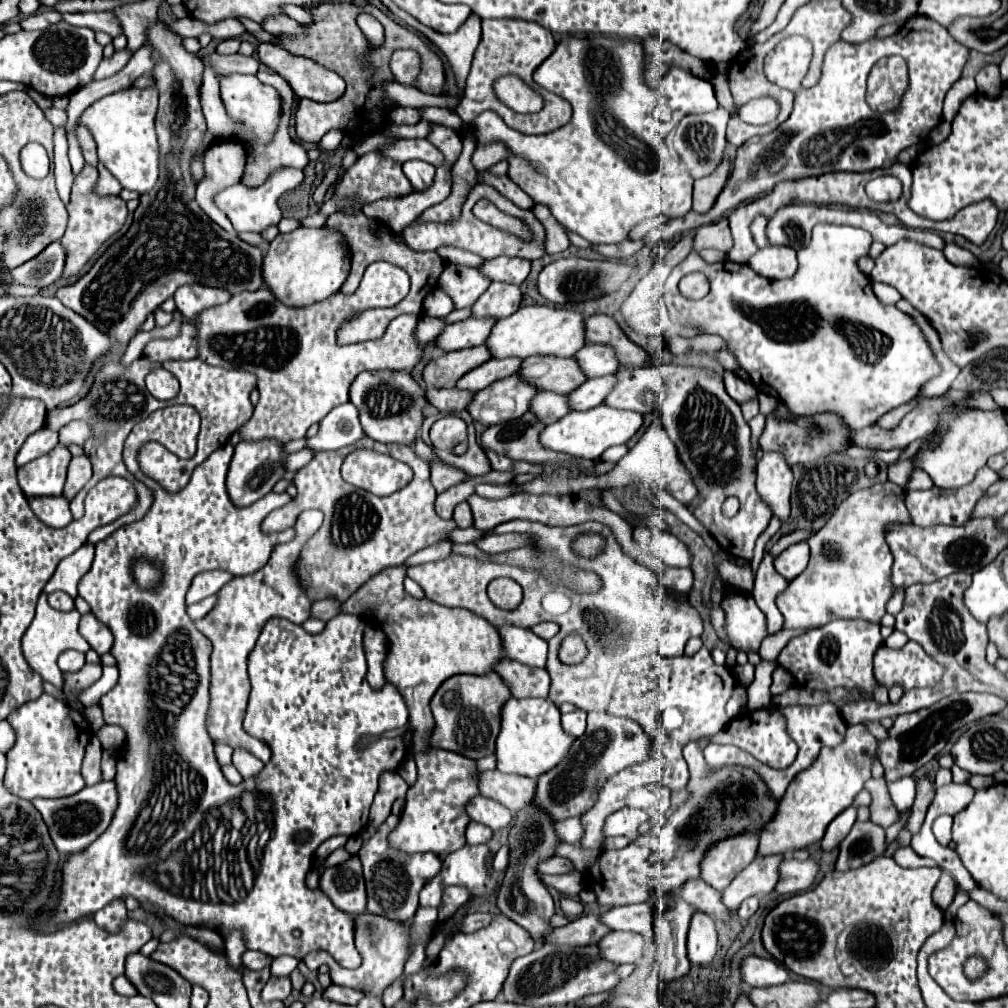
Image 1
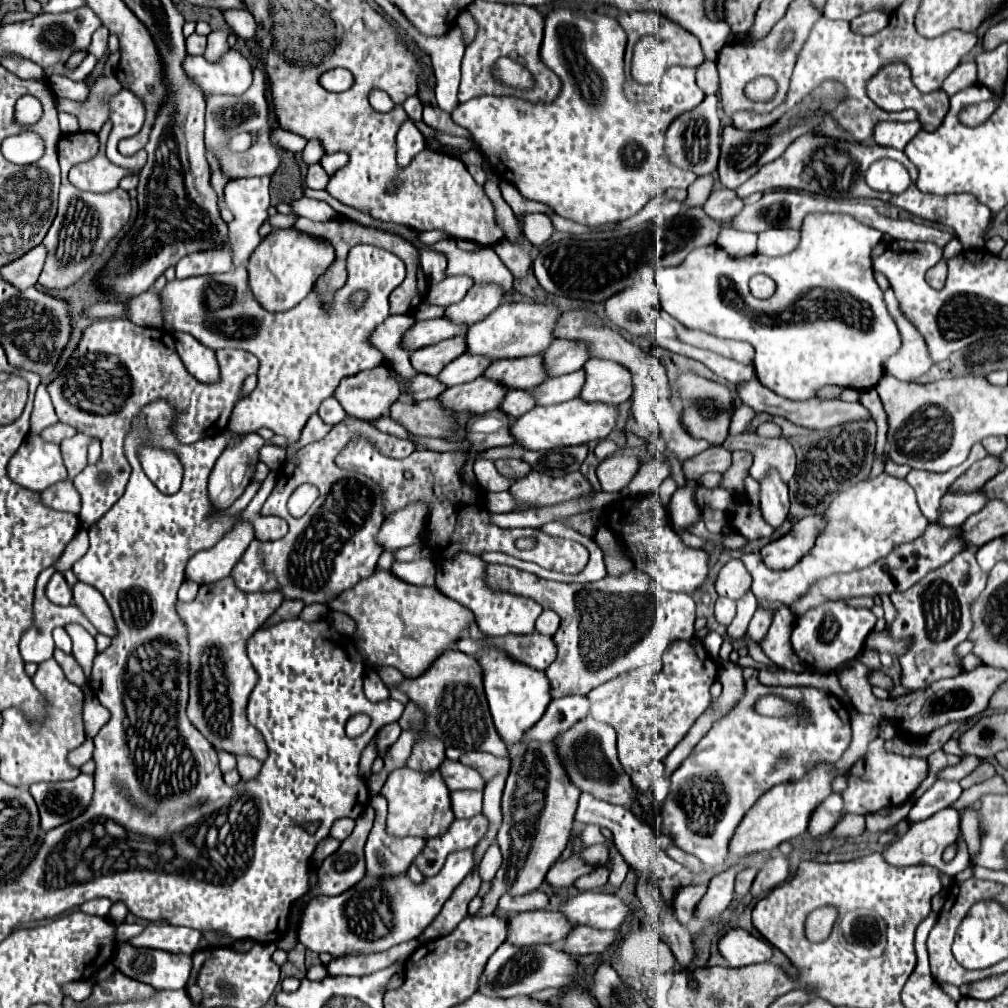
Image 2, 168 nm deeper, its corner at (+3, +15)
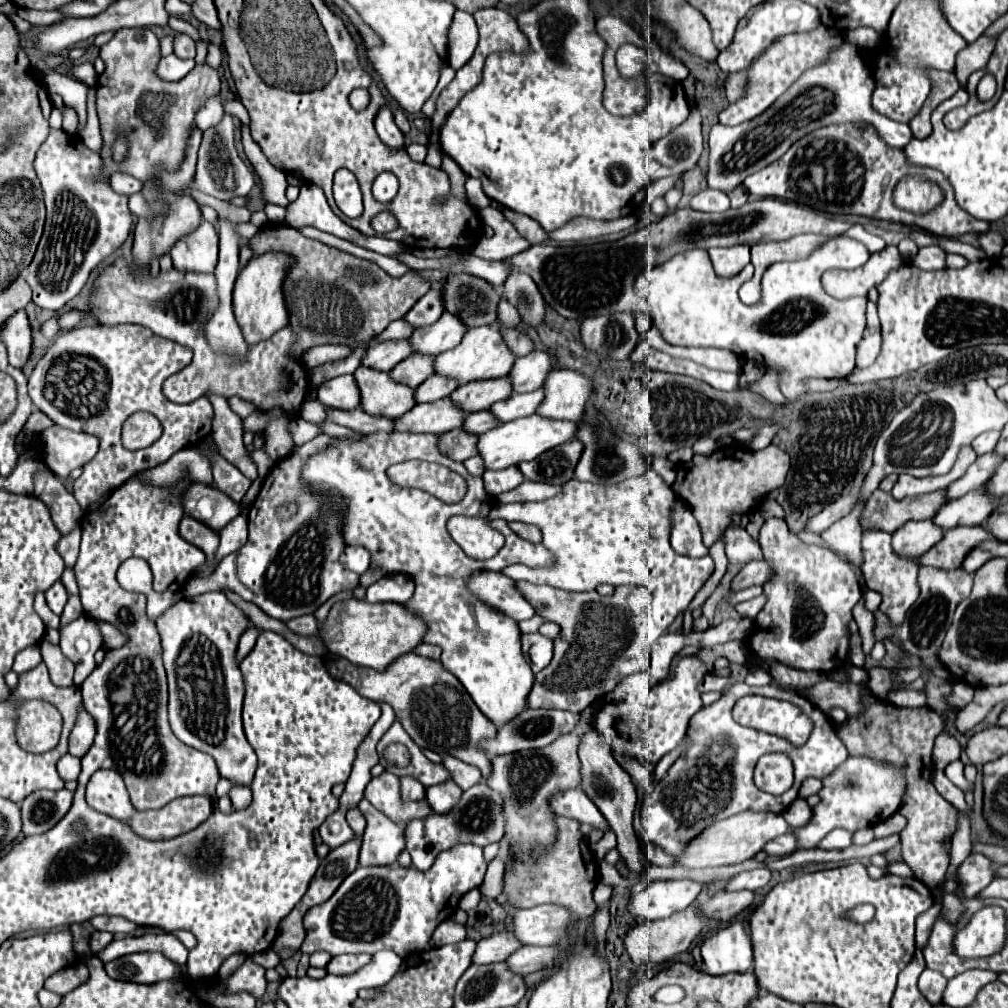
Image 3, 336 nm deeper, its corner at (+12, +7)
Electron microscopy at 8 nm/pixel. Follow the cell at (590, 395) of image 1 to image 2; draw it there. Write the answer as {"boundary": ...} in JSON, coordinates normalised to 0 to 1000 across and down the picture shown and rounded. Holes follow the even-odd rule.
{"boundary":[[[571,368],[556,374],[544,374],[526,390],[532,396],[532,402],[548,402],[573,394],[577,382],[579,382],[579,368]]]}

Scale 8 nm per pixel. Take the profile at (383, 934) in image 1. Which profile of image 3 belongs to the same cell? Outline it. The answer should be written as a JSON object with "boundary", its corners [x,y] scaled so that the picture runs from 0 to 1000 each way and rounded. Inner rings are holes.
{"boundary":[[[453,838],[436,846],[426,864],[400,862],[396,856],[384,860],[354,860],[340,874],[334,886],[320,898],[303,906],[301,945],[324,943],[328,949],[338,945],[374,945],[380,941],[404,949],[412,943],[424,943],[434,918],[453,904],[455,892],[479,876],[483,856],[473,838]]]}

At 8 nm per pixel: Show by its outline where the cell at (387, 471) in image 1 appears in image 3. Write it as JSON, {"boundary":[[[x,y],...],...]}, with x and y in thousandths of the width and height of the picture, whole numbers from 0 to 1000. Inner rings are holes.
{"boundary":[[[392,428],[370,430],[364,432],[362,438],[340,436],[330,445],[311,451],[301,463],[301,473],[309,483],[328,491],[332,489],[344,497],[346,507],[340,523],[344,541],[364,543],[370,551],[368,561],[376,561],[384,568],[404,568],[410,572],[412,588],[402,600],[424,616],[426,626],[420,636],[439,644],[439,662],[459,678],[477,707],[485,711],[493,723],[495,719],[519,707],[519,703],[523,703],[523,691],[527,688],[531,670],[517,650],[517,626],[509,614],[475,600],[463,588],[461,576],[473,564],[497,566],[509,559],[519,559],[523,563],[551,561],[551,551],[543,547],[539,539],[525,539],[517,535],[503,523],[503,517],[493,515],[485,517],[485,521],[501,533],[499,545],[483,557],[471,557],[463,553],[459,545],[447,535],[441,519],[449,511],[481,515],[491,497],[479,485],[479,477],[475,473],[467,473],[459,459],[447,457],[438,449],[436,432],[430,430],[414,432]],[[406,455],[436,459],[455,469],[463,479],[461,493],[455,499],[441,499],[418,485],[390,481],[382,471],[384,463]]]}

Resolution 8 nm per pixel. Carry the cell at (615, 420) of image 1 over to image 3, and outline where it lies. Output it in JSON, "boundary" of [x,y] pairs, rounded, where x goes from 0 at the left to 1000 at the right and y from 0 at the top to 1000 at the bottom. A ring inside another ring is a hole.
{"boundary":[[[527,412],[527,414],[497,420],[491,426],[485,426],[483,430],[475,432],[473,445],[481,457],[481,465],[501,465],[517,457],[529,457],[543,445],[549,445],[551,441],[559,441],[566,436],[572,436],[572,428],[574,428],[574,422],[570,418],[553,418],[545,414]]]}

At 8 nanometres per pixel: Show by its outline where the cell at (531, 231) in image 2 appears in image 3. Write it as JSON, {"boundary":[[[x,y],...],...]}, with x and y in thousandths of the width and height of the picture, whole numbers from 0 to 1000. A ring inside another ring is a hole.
{"boundary":[[[481,205],[475,209],[477,217],[481,223],[489,225],[491,233],[487,237],[477,235],[475,241],[467,247],[469,253],[477,257],[487,257],[487,259],[497,259],[509,253],[515,253],[527,245],[527,241],[515,233],[511,223],[491,205]]]}

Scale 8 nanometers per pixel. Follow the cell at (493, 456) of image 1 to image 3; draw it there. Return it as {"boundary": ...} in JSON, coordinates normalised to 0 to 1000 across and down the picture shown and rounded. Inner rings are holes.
{"boundary":[[[503,463],[503,465],[495,465],[495,467],[481,467],[479,469],[479,479],[481,479],[481,485],[487,493],[493,493],[501,487],[507,487],[511,485],[513,481],[519,479],[519,469],[513,465],[513,463]]]}

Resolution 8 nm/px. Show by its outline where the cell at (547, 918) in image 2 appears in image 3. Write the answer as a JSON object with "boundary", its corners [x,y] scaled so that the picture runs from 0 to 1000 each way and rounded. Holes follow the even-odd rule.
{"boundary":[[[505,922],[493,924],[473,936],[469,955],[483,957],[483,955],[501,953],[511,941],[515,941],[515,934],[511,934],[511,926],[507,926]]]}

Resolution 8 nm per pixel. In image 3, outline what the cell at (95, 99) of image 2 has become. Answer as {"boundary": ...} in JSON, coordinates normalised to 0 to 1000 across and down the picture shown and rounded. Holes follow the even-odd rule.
{"boundary":[[[63,106],[63,130],[76,132],[76,128],[78,128],[78,116],[76,116],[74,108]]]}

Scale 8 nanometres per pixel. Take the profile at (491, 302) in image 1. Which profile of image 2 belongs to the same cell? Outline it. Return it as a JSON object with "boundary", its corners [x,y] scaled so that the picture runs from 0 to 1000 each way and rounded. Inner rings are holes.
{"boundary":[[[470,283],[462,295],[446,303],[440,309],[440,314],[452,322],[470,322],[484,314],[498,301],[498,287],[494,283]]]}

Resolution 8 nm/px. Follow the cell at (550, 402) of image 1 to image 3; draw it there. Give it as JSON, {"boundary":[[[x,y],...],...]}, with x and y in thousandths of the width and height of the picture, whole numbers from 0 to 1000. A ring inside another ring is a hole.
{"boundary":[[[483,406],[483,408],[465,410],[463,416],[461,416],[459,426],[465,428],[465,430],[471,430],[471,432],[477,432],[477,430],[489,426],[491,422],[495,422],[495,418],[493,418],[493,414],[489,414],[489,410]]]}

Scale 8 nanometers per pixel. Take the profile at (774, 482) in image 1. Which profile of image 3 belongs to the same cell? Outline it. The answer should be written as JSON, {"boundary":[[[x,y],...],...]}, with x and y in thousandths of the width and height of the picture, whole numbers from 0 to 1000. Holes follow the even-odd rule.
{"boundary":[[[761,513],[753,539],[757,553],[767,563],[767,572],[757,580],[761,600],[753,608],[743,644],[755,654],[775,656],[797,666],[824,666],[840,656],[844,604],[854,594],[848,568],[824,547],[799,541],[791,531],[781,527],[775,513]]]}

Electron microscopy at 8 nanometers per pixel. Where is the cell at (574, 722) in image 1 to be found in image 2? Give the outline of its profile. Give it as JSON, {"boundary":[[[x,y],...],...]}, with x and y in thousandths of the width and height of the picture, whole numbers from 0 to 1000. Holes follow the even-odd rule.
{"boundary":[[[563,689],[558,693],[548,693],[538,713],[520,727],[520,733],[550,735],[569,717],[573,717],[583,709],[585,709],[585,695],[581,691]]]}

